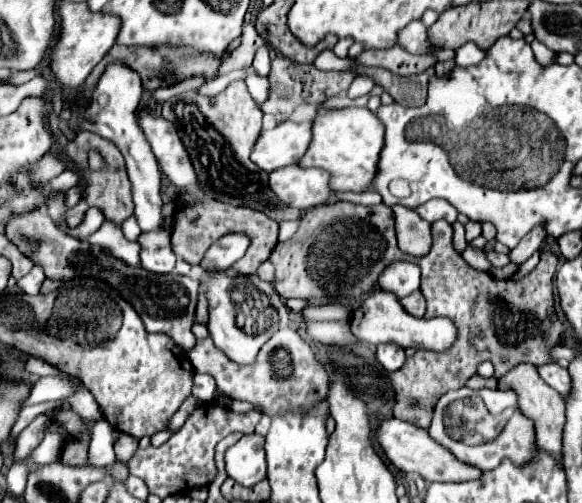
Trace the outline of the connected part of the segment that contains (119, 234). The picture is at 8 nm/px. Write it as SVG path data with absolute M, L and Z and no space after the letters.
M109 219L101 225L101 229L97 233L93 233L89 239L89 243L95 243L95 245L103 245L107 247L115 257L127 261L127 263L133 263L135 267L139 265L139 243L135 241L129 241L121 227L111 223Z

